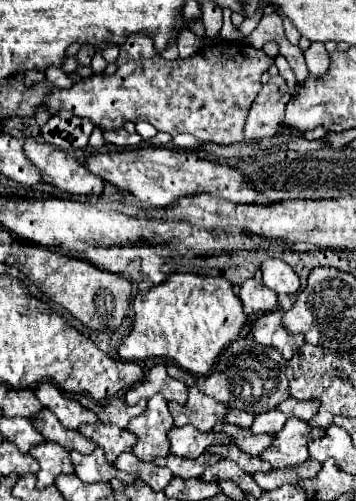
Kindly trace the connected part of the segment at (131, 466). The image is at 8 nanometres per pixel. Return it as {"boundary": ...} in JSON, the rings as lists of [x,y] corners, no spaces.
{"boundary":[[[124,452],[116,458],[114,466],[118,470],[124,470],[124,472],[138,472],[138,458],[132,452]]]}

